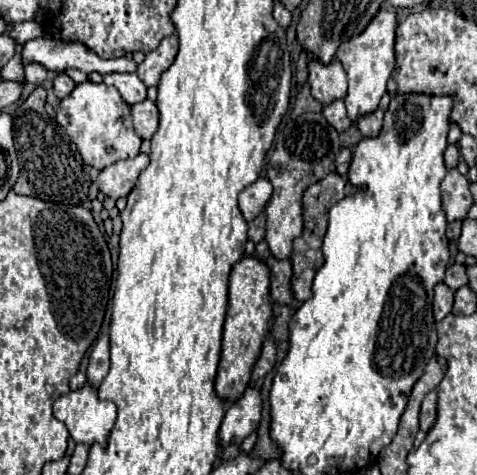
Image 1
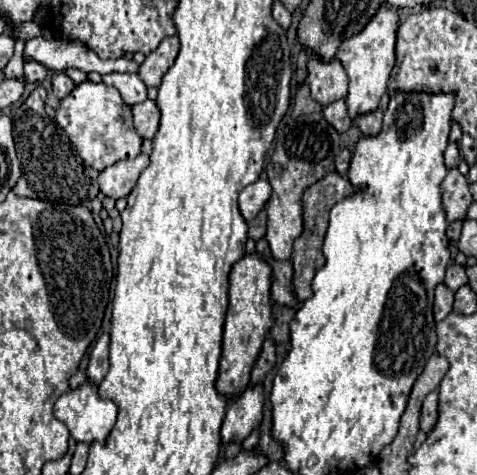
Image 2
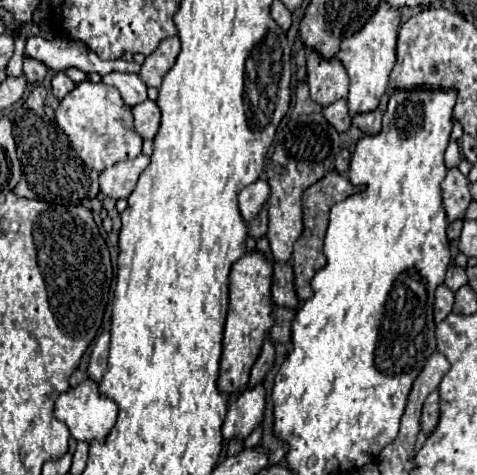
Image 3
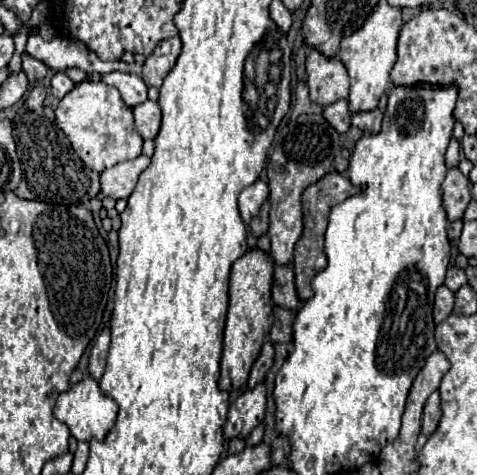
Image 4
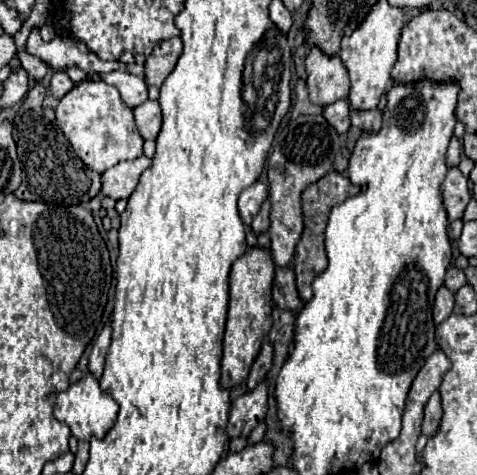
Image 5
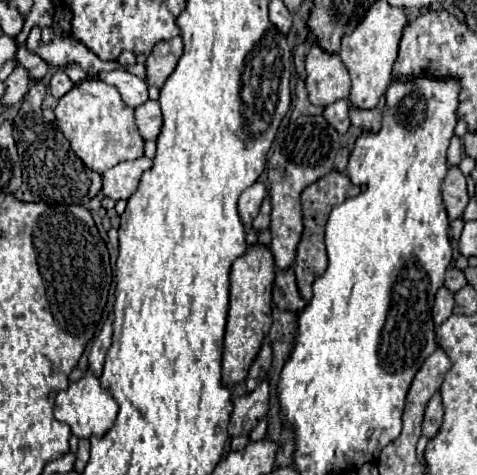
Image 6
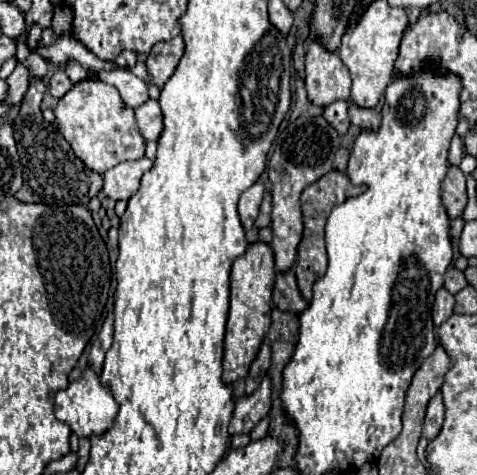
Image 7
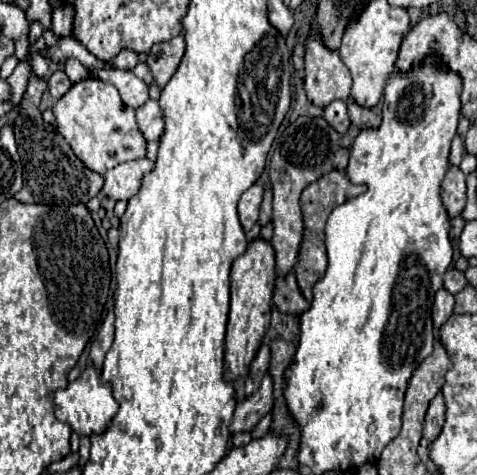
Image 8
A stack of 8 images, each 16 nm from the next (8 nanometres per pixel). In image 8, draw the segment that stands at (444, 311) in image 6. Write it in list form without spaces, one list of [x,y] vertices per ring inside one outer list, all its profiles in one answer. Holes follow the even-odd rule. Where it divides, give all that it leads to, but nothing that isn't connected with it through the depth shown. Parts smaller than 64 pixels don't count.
[[[440,288],[436,292],[436,300],[434,300],[434,306],[432,306],[434,328],[440,328],[452,316],[452,308],[454,308],[454,296],[448,290]]]

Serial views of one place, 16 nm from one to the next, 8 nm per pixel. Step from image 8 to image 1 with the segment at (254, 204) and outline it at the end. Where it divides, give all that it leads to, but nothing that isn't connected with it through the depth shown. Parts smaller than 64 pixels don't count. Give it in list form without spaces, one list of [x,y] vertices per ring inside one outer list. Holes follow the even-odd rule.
[[[258,178],[254,184],[250,184],[248,188],[240,192],[238,202],[240,202],[240,212],[246,218],[246,222],[254,220],[264,210],[270,196],[272,196],[272,184],[268,178]]]

